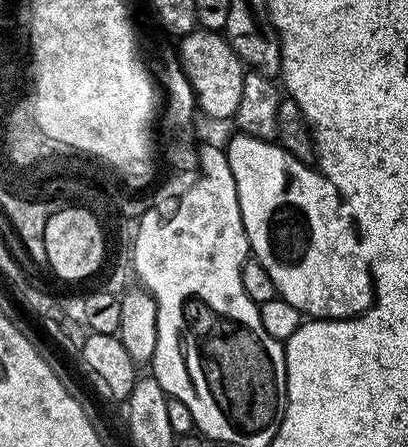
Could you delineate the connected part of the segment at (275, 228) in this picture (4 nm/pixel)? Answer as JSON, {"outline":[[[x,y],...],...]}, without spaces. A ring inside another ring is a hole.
{"outline":[[[236,135],[226,145],[226,152],[230,159],[230,171],[234,171],[238,187],[238,203],[244,233],[248,237],[248,248],[251,256],[266,267],[270,279],[274,279],[274,287],[280,298],[290,303],[290,307],[298,307],[301,315],[330,321],[358,317],[372,308],[374,294],[368,259],[362,252],[353,222],[342,212],[342,202],[334,183],[330,183],[319,168],[294,159],[294,155],[286,152],[284,146],[276,141]]]}

